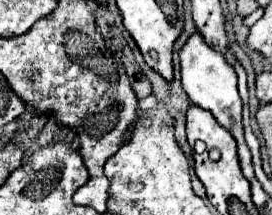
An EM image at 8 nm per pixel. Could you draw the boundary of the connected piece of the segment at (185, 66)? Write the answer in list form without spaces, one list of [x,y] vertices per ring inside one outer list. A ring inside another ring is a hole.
[[[199,33],[191,35],[189,41],[185,43],[185,47],[179,53],[181,57],[181,77],[183,77],[183,87],[191,99],[193,105],[203,107],[207,111],[213,113],[213,117],[217,119],[219,125],[223,125],[237,141],[237,149],[239,155],[251,155],[243,137],[243,125],[241,125],[241,97],[237,91],[237,75],[233,71],[233,67],[225,61],[225,57],[221,53],[217,53],[215,49],[211,49],[203,37]]]

